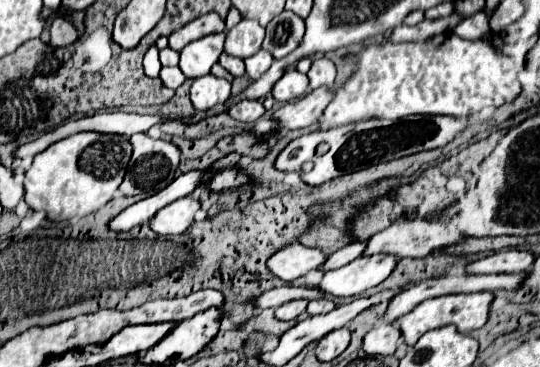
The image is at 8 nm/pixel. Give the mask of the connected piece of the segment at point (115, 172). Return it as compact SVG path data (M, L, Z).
M79 132L51 144L39 152L25 172L25 202L33 210L43 210L49 220L61 222L67 218L83 218L105 206L113 192L123 182L133 146L123 134Z

